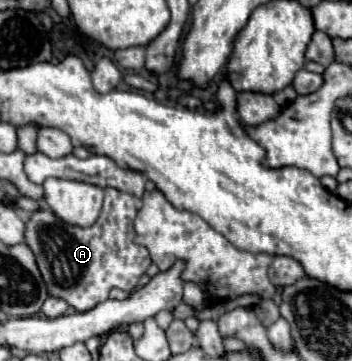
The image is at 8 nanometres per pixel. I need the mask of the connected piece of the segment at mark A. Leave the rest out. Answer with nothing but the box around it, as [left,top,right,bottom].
[25,187,151,311]

